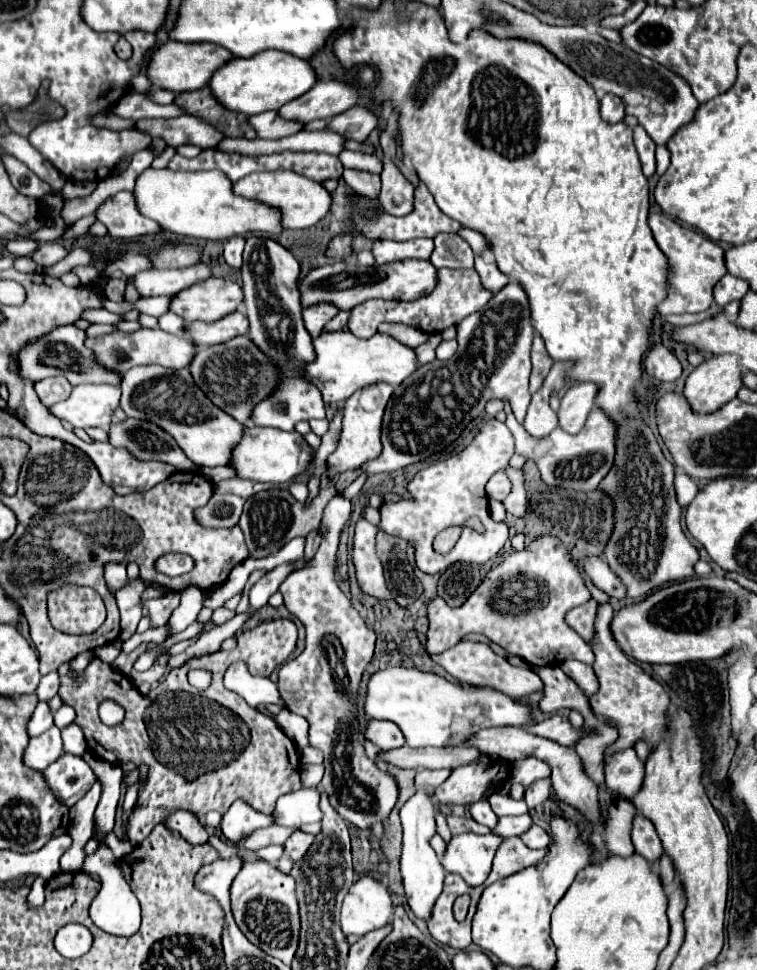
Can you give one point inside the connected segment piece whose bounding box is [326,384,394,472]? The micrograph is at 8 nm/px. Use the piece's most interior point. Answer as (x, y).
(360, 441)

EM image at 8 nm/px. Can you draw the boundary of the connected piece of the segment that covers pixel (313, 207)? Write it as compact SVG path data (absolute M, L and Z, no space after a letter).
M288 170L250 174L234 184L234 192L236 196L244 196L246 200L260 200L270 208L280 208L280 224L284 224L286 230L314 226L328 212L328 206L330 206L330 192L326 192L320 182L308 180Z

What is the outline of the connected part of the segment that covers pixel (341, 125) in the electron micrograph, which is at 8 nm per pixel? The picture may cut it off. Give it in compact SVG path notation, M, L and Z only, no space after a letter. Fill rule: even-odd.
M354 106L338 116L334 116L326 130L330 132L340 132L344 138L356 140L356 142L364 142L366 136L374 130L376 126L376 116L372 112L368 112L364 106Z

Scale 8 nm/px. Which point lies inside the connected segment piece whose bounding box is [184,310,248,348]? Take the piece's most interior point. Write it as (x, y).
(234, 324)

